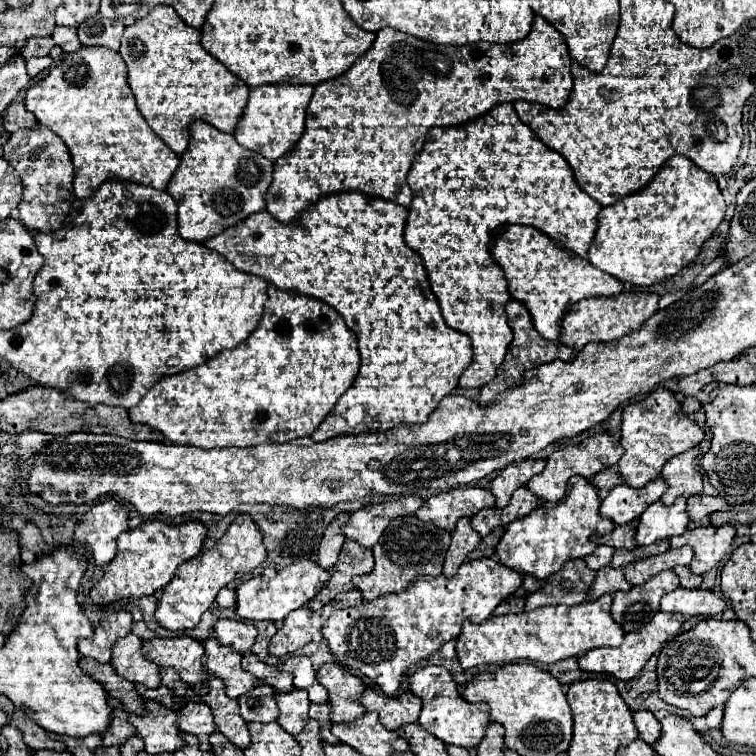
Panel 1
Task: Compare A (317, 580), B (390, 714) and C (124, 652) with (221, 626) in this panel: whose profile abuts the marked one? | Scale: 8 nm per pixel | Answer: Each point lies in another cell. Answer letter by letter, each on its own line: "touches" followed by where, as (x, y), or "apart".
A: touches (244, 620)
B: apart
C: apart

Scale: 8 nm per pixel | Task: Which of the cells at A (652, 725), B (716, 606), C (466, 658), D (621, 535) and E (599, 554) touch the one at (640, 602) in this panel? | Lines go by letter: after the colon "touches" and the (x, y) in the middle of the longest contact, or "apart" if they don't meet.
A: apart
B: touches (664, 595)
C: touches (613, 616)
D: apart
E: apart

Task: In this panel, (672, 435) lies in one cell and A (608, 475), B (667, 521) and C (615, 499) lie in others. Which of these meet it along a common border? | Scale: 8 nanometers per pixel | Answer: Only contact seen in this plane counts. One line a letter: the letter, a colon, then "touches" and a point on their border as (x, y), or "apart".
A: touches (619, 473)
B: apart
C: touches (640, 487)

